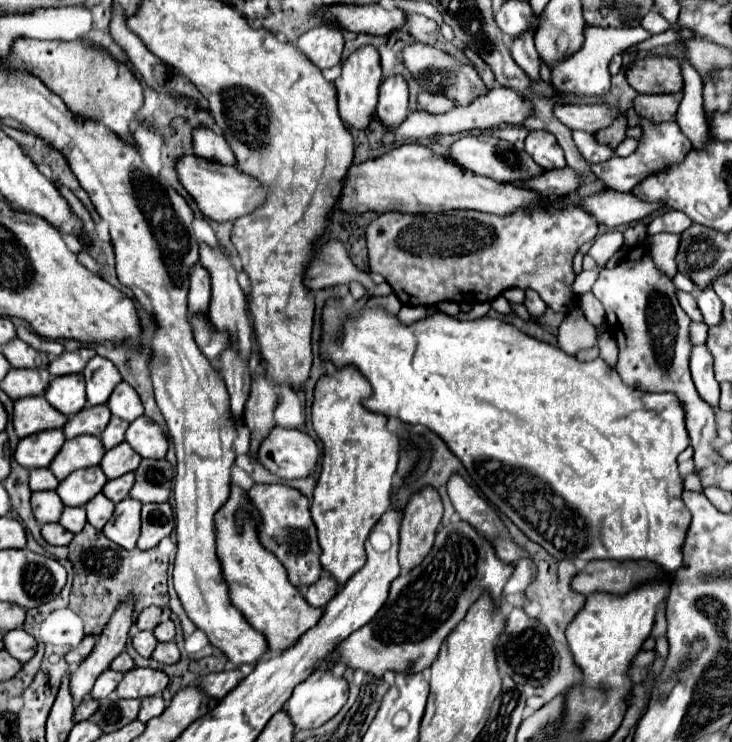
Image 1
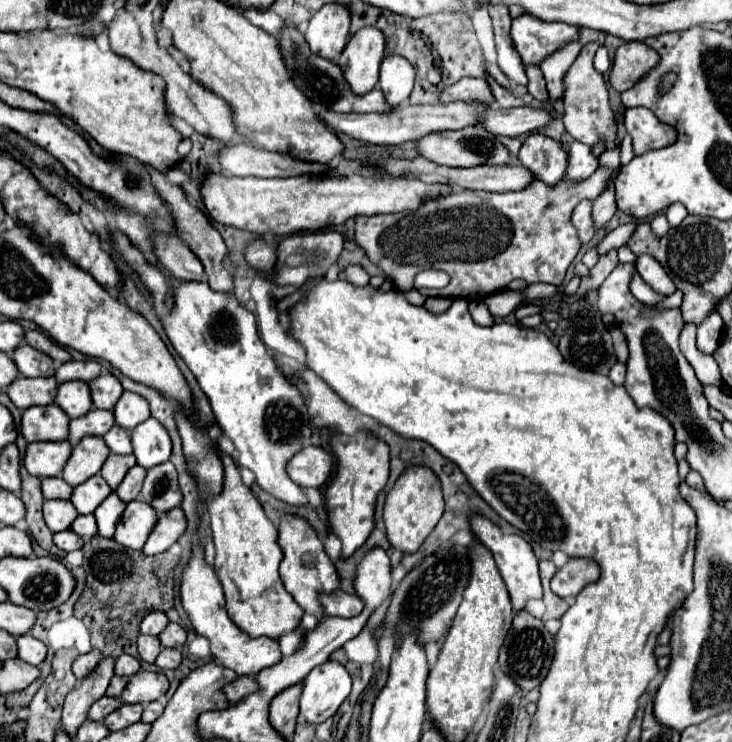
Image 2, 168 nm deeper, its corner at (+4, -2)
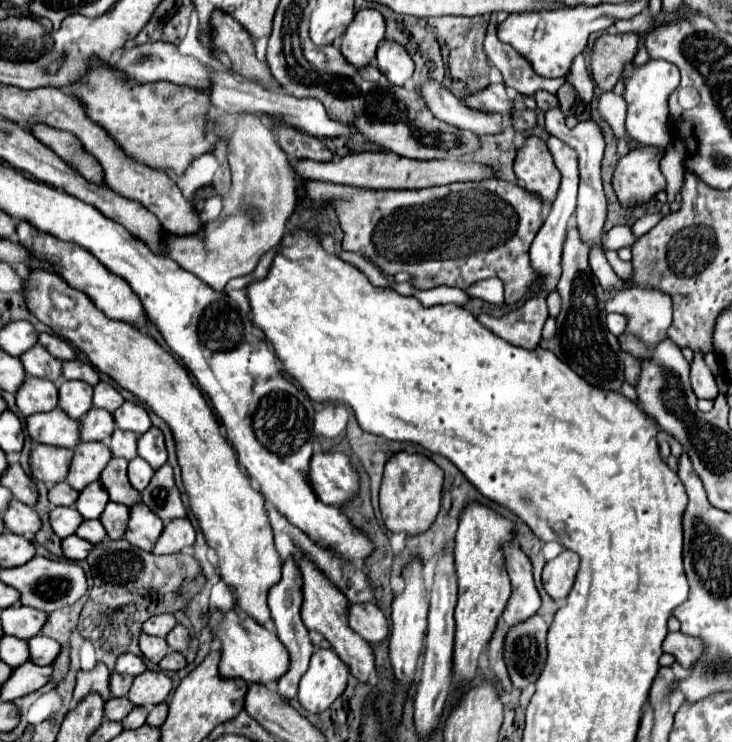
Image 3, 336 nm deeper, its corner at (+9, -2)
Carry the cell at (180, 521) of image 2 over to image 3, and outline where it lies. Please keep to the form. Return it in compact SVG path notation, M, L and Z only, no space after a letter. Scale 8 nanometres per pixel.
M174 518L164 526L162 534L158 536L158 542L154 544L154 550L150 550L150 552L174 554L186 546L192 546L194 538L196 538L196 534L194 534L190 520L188 518Z

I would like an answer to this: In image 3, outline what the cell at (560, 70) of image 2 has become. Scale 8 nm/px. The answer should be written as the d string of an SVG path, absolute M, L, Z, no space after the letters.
M558 106L550 108L546 112L546 130L552 136L568 142L568 146L572 146L578 152L580 192L578 192L578 206L576 206L576 224L578 224L582 240L588 246L594 246L594 244L600 246L602 244L602 226L604 226L604 220L606 220L606 196L604 196L602 178L600 178L600 162L602 162L602 156L604 156L604 136L602 136L602 130L592 119L579 122L572 129L568 128L564 124L564 114L562 114L562 110Z

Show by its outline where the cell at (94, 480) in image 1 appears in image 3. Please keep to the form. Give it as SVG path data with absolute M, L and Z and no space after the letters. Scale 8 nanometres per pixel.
M92 482L90 486L86 486L78 500L76 500L76 510L86 518L86 520L94 520L100 518L104 506L108 502L108 494L106 488L100 482Z

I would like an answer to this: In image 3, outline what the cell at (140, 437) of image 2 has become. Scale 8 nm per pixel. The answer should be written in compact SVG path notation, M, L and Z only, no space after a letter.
M152 426L148 432L138 436L138 456L144 458L154 470L158 470L162 464L166 464L166 446L164 446L164 436L162 432Z

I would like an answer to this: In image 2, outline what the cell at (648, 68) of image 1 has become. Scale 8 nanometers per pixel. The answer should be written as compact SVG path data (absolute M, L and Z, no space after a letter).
M623 42L615 50L609 82L617 92L629 90L643 74L645 70L651 70L659 56L655 54L653 48L649 48L645 42Z

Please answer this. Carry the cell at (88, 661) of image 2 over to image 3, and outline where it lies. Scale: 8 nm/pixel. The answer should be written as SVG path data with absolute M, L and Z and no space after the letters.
M98 662L92 670L80 670L76 678L76 688L74 688L74 702L80 702L90 692L98 692L102 694L104 700L108 700L110 698L108 678L110 678L110 672L102 662Z

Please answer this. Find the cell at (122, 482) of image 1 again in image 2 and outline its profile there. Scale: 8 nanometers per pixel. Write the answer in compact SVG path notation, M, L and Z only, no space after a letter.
M135 464L127 472L127 478L121 482L119 490L115 490L119 494L119 498L123 498L123 502L131 502L131 500L139 498L141 486L143 486L143 480L145 480L145 474L147 474L147 470L143 466L139 466L139 464Z

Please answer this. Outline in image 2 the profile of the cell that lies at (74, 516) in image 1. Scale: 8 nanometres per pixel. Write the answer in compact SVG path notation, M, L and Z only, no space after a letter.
M93 514L79 516L79 518L73 522L71 530L73 530L75 534L83 536L85 540L91 540L93 536L97 536L97 522L95 522L95 516L93 516Z

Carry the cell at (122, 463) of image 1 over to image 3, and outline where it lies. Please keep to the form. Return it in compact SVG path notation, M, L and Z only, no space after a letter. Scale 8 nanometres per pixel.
M112 458L108 462L108 466L102 470L100 482L108 490L110 500L126 504L130 508L130 506L134 506L138 502L138 492L130 486L130 482L126 478L126 466L128 466L128 460Z

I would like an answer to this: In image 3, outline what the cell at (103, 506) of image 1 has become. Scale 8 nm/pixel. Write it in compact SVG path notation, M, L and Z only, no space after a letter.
M108 502L104 512L102 512L102 526L106 528L106 534L112 538L112 540L118 540L124 530L126 530L126 524L128 524L128 508L118 504L118 502Z

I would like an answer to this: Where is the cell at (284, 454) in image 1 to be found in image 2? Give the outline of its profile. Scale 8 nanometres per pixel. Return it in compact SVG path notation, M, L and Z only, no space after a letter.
M305 446L287 466L289 478L305 488L323 488L333 472L333 456L319 446Z

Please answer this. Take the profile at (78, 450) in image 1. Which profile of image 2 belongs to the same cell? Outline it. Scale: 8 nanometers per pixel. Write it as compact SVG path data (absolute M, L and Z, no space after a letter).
M87 436L73 448L73 454L71 454L61 478L67 480L71 486L79 486L85 480L89 480L91 476L99 474L107 456L109 456L109 448L107 448L105 440L99 436Z

